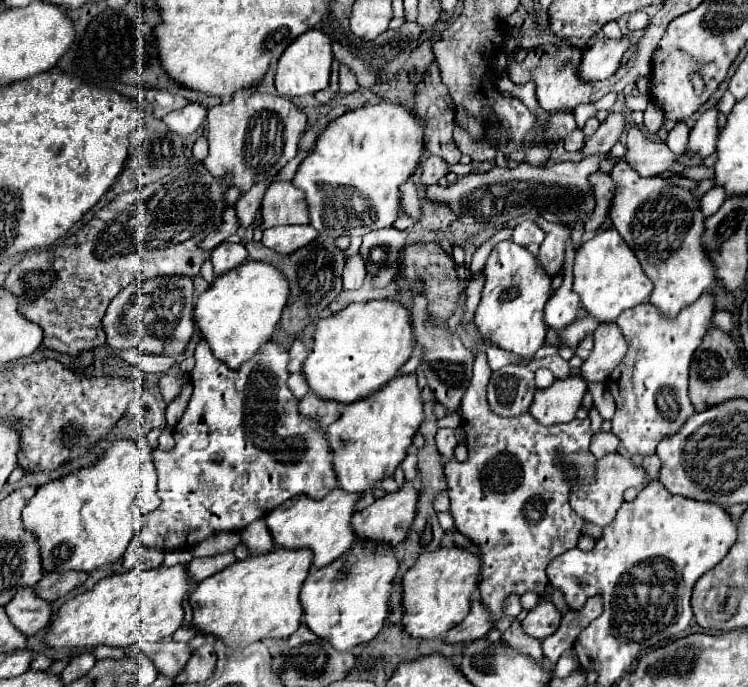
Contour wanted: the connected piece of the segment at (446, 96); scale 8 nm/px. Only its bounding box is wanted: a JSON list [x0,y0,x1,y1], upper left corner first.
[414,63,462,165]

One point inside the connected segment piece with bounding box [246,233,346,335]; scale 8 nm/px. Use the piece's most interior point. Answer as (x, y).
(314, 272)

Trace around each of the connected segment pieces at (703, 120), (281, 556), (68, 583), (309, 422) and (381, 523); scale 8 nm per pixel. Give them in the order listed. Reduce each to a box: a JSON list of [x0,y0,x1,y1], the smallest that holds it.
[[686,103,718,157],[192,549,312,647],[36,573,88,601],[138,339,338,551],[352,481,422,545]]

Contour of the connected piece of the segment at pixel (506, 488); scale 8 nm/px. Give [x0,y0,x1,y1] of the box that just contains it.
[444,353,596,619]

